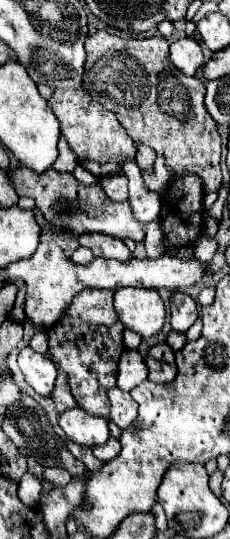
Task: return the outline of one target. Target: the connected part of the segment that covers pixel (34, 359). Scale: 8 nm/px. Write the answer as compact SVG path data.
M24 348L18 354L18 366L26 378L26 382L40 394L50 396L54 390L56 368L46 354L38 354L32 348Z

